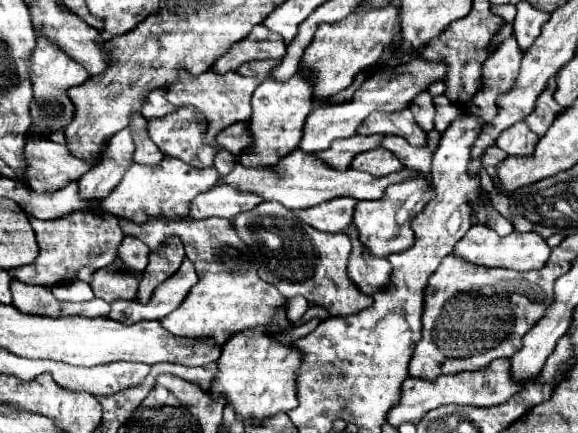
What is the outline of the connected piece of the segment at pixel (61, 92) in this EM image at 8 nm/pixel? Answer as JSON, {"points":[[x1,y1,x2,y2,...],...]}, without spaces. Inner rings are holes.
{"points":[[36,41,34,53,32,53,32,63,28,67,30,81,32,81,32,91,34,91,34,105,30,107,32,115,32,127,28,129,28,135,34,139,46,139,48,135,62,131,68,127,68,123,74,117,74,105,70,97,66,95,66,89,72,85,80,85,82,81,88,79,86,69,78,65,76,61,70,61,66,53,62,53,56,45,50,45,50,41]]}

